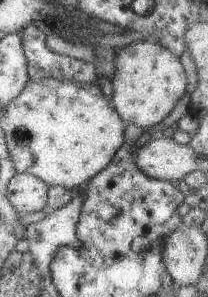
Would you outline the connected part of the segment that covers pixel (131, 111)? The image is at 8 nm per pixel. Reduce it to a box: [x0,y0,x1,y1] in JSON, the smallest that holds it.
[111,38,187,128]

